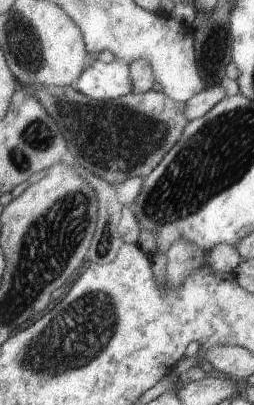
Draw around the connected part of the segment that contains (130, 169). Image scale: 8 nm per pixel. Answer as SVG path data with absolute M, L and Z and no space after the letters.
M37 83L33 87L38 101L62 129L73 163L116 186L130 178L150 176L177 144L190 121L183 115L185 103L171 99L163 90L97 100L72 86Z

